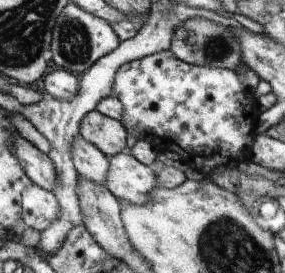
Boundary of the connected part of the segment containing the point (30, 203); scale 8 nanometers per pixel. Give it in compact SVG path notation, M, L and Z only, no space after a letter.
M33 184L22 194L22 207L25 227L33 227L40 232L54 223L60 211L56 195L37 184Z

